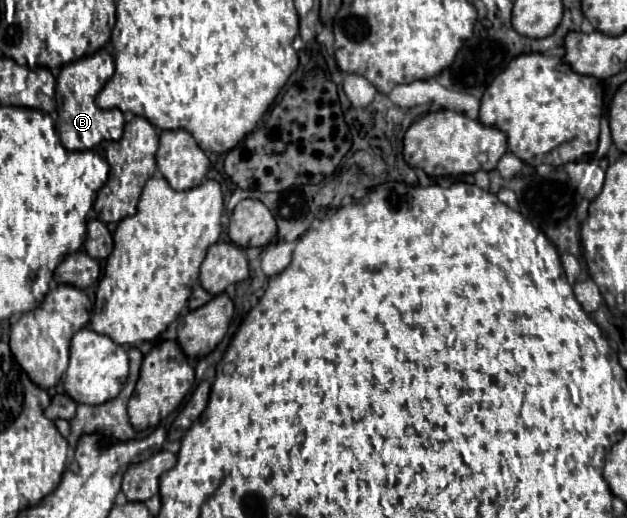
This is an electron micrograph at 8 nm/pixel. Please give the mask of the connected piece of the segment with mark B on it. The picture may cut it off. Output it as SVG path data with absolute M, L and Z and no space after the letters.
M106 49L98 51L96 55L84 57L80 61L74 61L74 63L70 63L70 65L61 68L56 80L56 92L54 96L58 115L60 115L58 116L56 127L60 141L67 150L94 149L100 141L118 141L122 137L125 126L123 113L116 108L111 109L111 112L106 112L94 103L94 97L100 93L100 89L106 85L106 81L112 77L112 73L114 73L114 61L112 61L112 57L110 57L110 53Z

